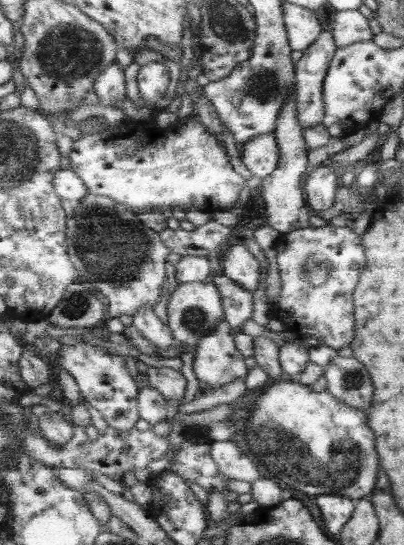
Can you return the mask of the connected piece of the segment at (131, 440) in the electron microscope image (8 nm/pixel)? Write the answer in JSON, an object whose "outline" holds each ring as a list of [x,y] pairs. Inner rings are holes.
{"outline":[[[75,425],[75,433],[75,439],[68,446],[62,448],[54,445],[46,437],[41,437],[27,429],[20,434],[20,446],[26,448],[26,451],[30,452],[32,458],[40,460],[48,466],[98,472],[123,484],[124,475],[128,471],[134,472],[137,469],[146,469],[152,461],[162,459],[163,456],[166,457],[166,453],[170,451],[170,441],[156,434],[153,429],[148,431],[140,431],[140,429],[136,428],[120,430],[109,426],[107,431],[99,435],[96,441],[88,435],[86,426]]]}

